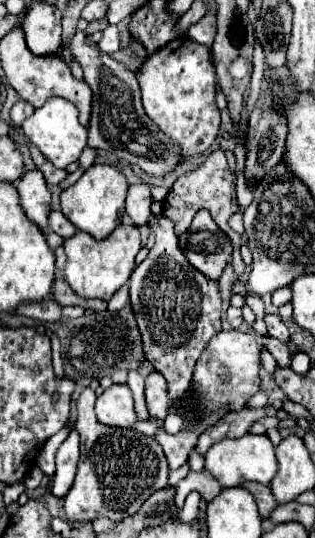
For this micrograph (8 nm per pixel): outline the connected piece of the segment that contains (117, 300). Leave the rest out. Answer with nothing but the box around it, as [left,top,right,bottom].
[107,285,129,311]

